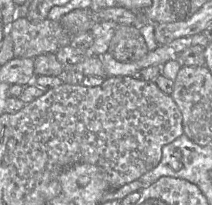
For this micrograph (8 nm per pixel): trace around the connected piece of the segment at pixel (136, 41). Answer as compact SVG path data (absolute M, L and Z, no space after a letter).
M120 24L112 36L108 53L119 62L133 62L149 52L138 26Z

